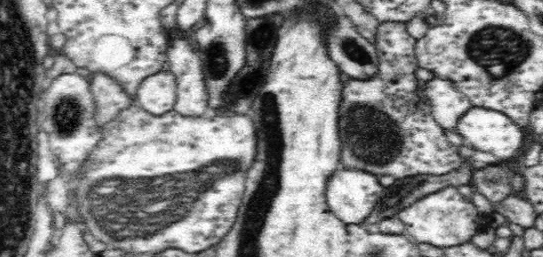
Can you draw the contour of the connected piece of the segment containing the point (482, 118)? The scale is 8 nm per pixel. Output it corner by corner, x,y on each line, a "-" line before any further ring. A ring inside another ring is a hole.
472,106
455,129
465,145
492,153
500,161
514,157
524,145
525,129
505,113

